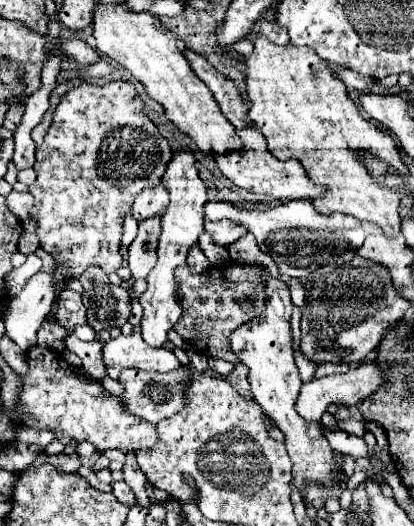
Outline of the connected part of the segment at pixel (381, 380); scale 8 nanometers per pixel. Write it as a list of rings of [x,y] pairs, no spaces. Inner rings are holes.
[[[369,359],[369,361],[361,361],[355,369],[349,369],[347,373],[335,373],[335,375],[327,375],[327,377],[321,377],[321,379],[313,379],[311,383],[305,383],[301,387],[301,393],[299,393],[299,399],[297,399],[297,413],[303,419],[319,421],[329,405],[347,403],[347,405],[353,407],[387,383],[385,373],[387,373],[387,369],[381,367],[377,359]]]

